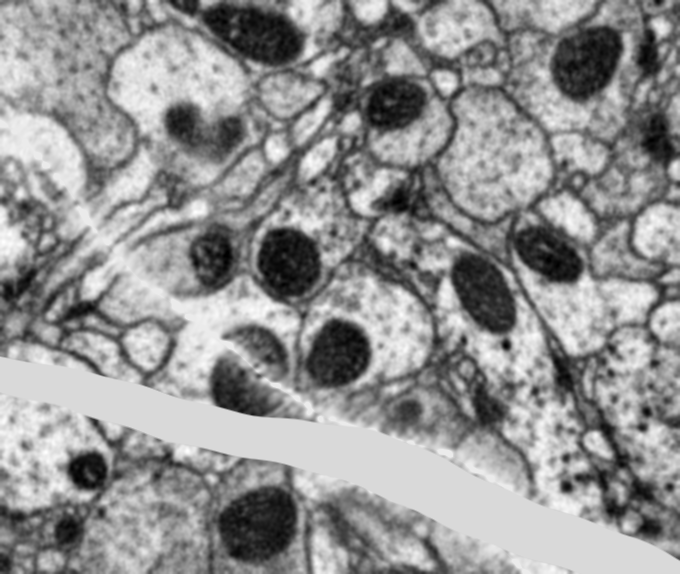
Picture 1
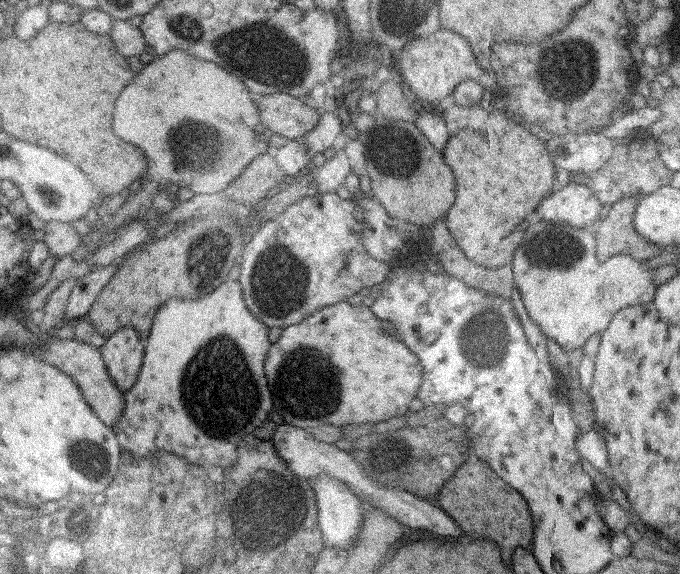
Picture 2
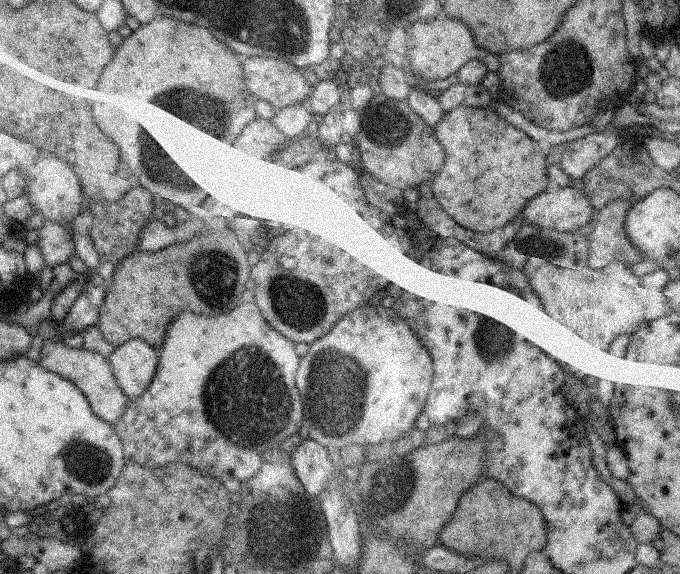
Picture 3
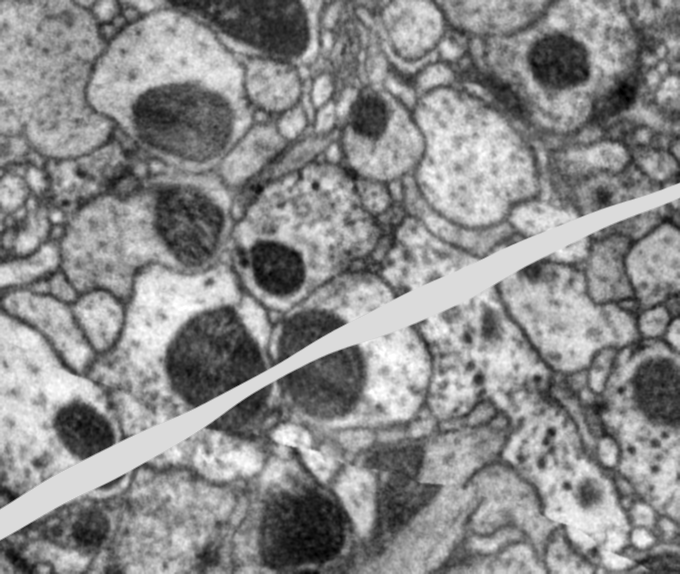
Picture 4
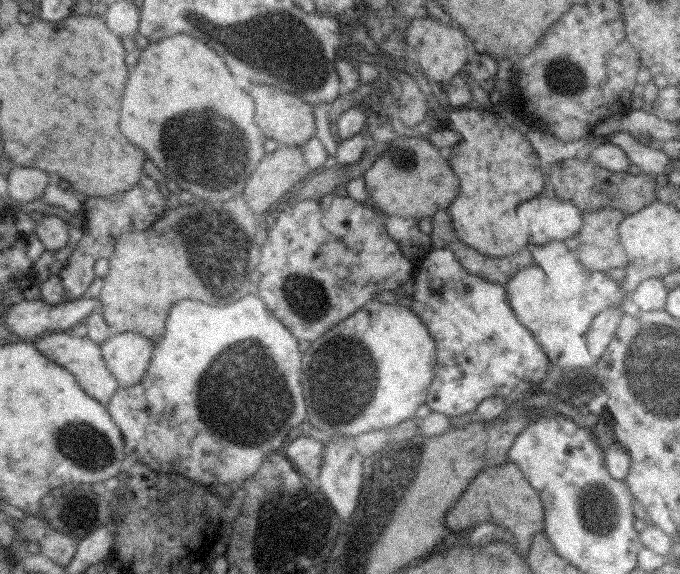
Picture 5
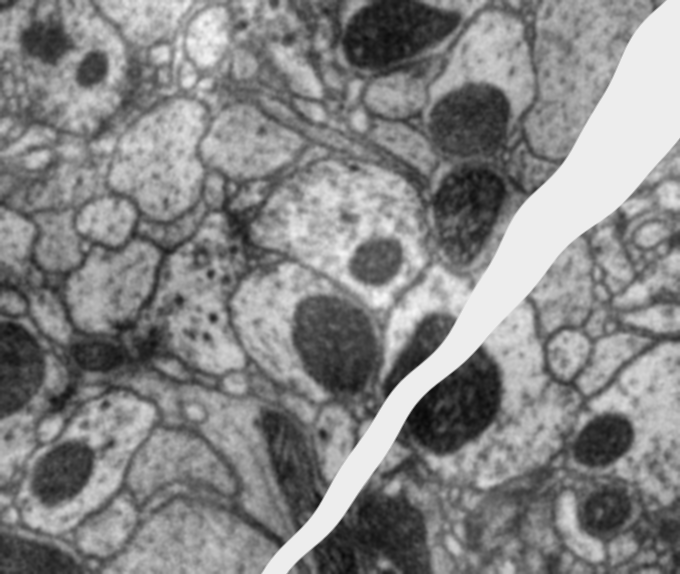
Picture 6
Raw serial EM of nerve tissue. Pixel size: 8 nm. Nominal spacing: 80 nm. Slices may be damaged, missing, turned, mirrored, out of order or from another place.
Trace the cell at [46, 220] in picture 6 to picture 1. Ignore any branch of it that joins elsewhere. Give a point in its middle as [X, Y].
[612, 255]

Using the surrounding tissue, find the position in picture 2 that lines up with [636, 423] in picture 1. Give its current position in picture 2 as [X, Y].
[631, 424]

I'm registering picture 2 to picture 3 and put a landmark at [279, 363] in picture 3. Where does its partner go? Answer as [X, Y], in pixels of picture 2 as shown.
[248, 351]

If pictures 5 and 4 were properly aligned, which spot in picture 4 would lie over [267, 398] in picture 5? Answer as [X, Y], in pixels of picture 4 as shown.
[236, 366]

